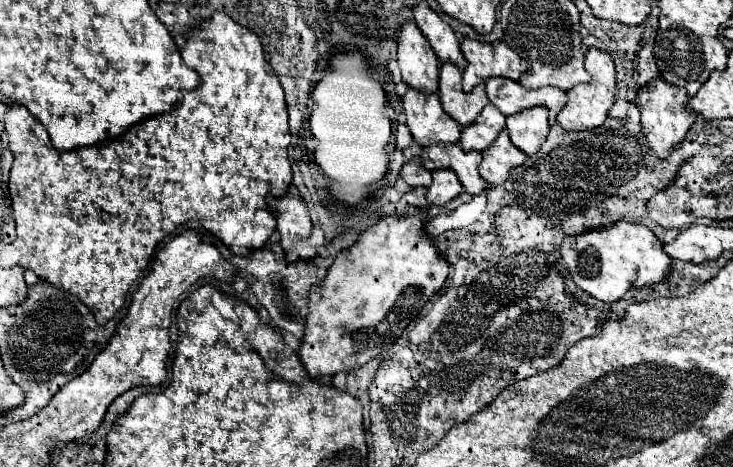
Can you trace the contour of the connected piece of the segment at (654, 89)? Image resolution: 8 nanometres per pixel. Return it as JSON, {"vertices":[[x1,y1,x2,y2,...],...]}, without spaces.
{"vertices":[[660,76,652,78,650,82,646,82,638,90,636,108,640,112,642,126,644,126,650,150,654,154,658,154,658,158,666,158,666,154,670,154,670,150,674,150,674,146,680,146,680,142,686,136,688,128,696,120,696,112,688,108,688,94,686,94,686,90,666,82]]}

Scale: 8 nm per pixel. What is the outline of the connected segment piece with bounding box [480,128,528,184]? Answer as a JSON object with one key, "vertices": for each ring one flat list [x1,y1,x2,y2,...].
{"vertices":[[504,128,498,138,482,152,480,176,490,184,502,184,508,178,508,172,514,166,526,162,526,154,522,154,508,138,508,130]]}

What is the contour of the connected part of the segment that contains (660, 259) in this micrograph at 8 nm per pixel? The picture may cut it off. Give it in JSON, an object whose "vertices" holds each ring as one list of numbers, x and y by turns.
{"vertices":[[620,220,602,230,566,236,560,244,560,256,578,288,602,302,616,302,630,288,644,288,666,276,670,256,662,250,662,242,642,224]]}

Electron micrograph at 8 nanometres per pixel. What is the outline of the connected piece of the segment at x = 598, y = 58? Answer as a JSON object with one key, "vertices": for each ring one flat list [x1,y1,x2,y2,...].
{"vertices":[[588,48,584,68,592,76,592,80,588,84,578,84,566,92,568,102,558,112,558,118,556,118,564,130,588,130,588,128,600,126,604,124,604,118,608,116,608,110,612,106,612,96,616,88,616,70,614,70,612,56,600,48]]}

